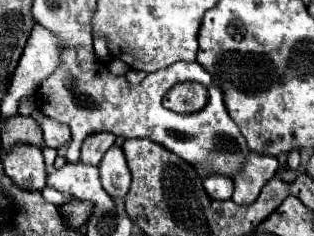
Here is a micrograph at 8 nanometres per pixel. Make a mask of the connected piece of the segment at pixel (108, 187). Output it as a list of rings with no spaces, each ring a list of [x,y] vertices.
[[[113,145],[107,149],[99,163],[99,173],[101,173],[101,185],[111,197],[125,197],[131,185],[131,173],[125,163],[123,149]]]

